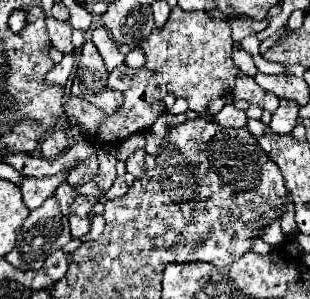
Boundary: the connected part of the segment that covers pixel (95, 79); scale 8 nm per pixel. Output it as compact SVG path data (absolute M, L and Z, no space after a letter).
M86 40L82 48L82 56L78 62L78 70L72 82L72 94L92 102L96 108L104 110L106 114L116 112L122 104L122 94L108 86L108 74L104 68L104 60L100 52L94 48L92 40Z

